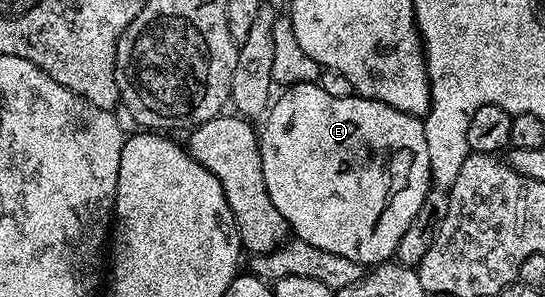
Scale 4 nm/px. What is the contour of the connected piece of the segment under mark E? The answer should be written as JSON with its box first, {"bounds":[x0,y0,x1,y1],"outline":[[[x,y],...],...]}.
{"bounds":[259,82,431,266],"outline":[[[317,82],[295,84],[286,87],[282,92],[285,93],[281,97],[278,95],[272,101],[263,120],[265,129],[262,127],[259,132],[263,182],[267,182],[267,194],[271,202],[275,202],[275,210],[283,214],[283,218],[288,222],[292,235],[296,239],[307,242],[311,246],[319,246],[319,250],[331,250],[331,254],[343,254],[343,258],[351,258],[351,262],[359,262],[366,266],[376,266],[392,261],[397,254],[399,238],[403,238],[407,226],[411,226],[411,218],[419,214],[419,206],[423,206],[423,198],[427,198],[431,187],[424,119],[395,110],[378,100],[368,100],[365,96],[354,94],[347,98],[331,98],[331,94],[327,94],[327,90],[323,90]]]}

